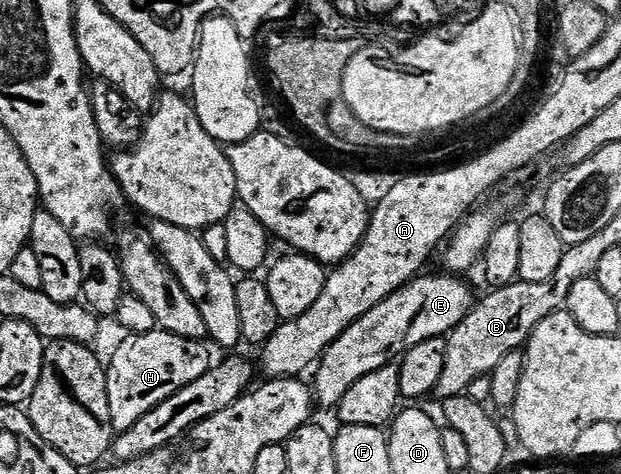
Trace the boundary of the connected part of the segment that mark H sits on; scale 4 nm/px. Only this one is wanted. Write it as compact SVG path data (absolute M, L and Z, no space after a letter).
M158 328L148 334L137 334L126 339L115 350L107 366L107 391L116 431L127 431L143 416L153 412L169 396L181 388L201 380L213 365L208 343L198 338L186 338L170 334Z

